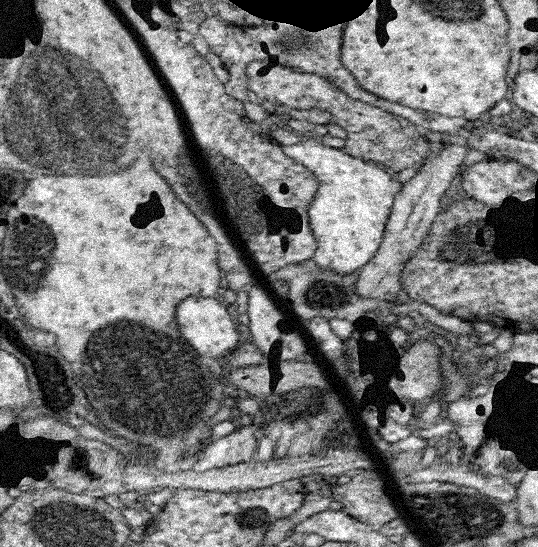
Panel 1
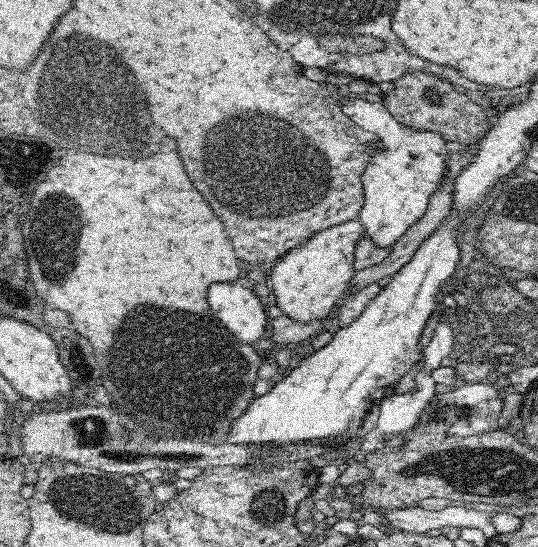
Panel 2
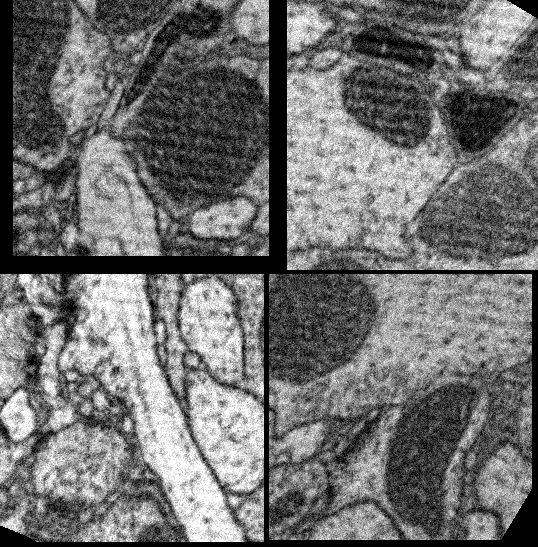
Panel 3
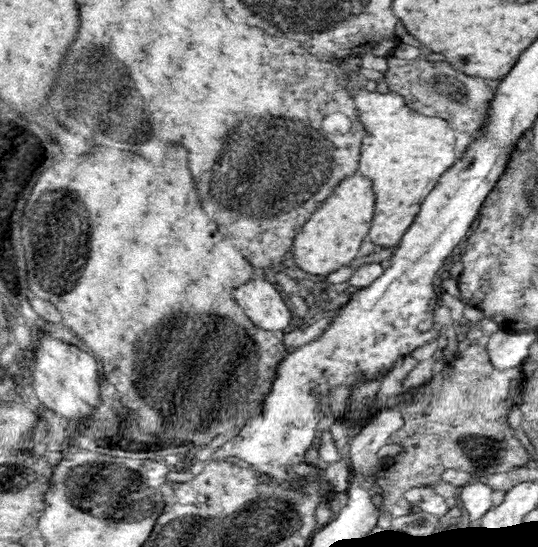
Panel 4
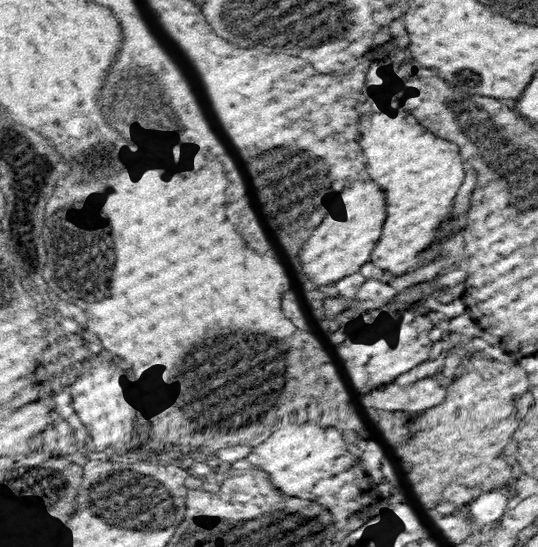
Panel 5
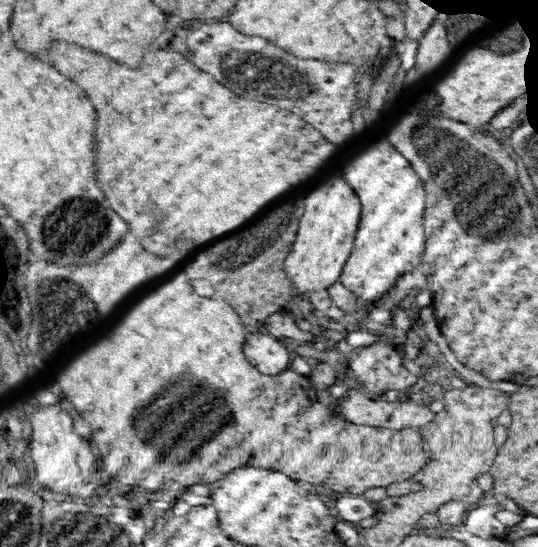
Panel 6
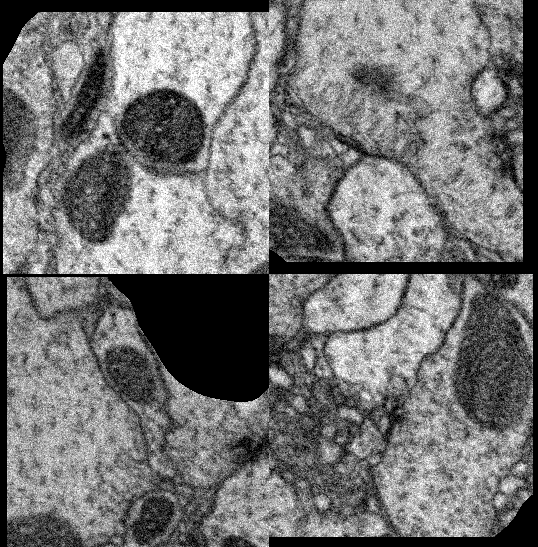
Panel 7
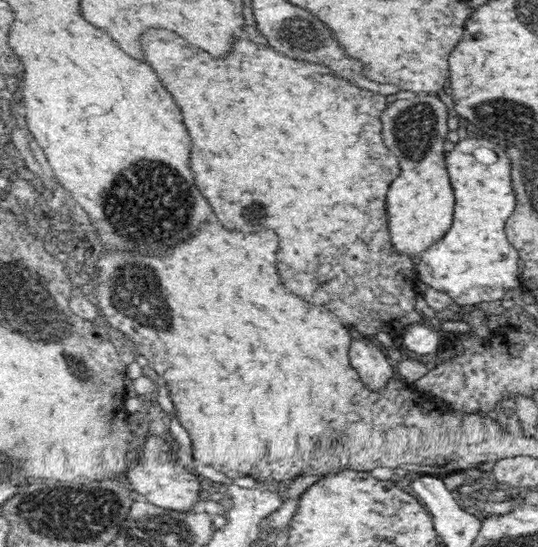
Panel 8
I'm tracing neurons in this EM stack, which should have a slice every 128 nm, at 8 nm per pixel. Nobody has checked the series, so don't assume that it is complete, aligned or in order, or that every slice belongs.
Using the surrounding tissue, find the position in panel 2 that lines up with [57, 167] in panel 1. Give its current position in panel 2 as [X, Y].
[82, 140]

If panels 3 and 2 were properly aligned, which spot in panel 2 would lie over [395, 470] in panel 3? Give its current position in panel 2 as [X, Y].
[357, 29]

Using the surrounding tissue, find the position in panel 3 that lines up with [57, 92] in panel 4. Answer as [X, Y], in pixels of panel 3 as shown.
[504, 181]

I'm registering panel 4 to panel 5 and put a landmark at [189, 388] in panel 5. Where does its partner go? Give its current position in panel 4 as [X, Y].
[166, 385]

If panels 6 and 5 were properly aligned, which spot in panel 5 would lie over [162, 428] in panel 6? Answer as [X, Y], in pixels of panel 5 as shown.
[215, 398]

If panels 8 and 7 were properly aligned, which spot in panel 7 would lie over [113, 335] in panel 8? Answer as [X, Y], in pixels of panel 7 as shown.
[54, 226]

